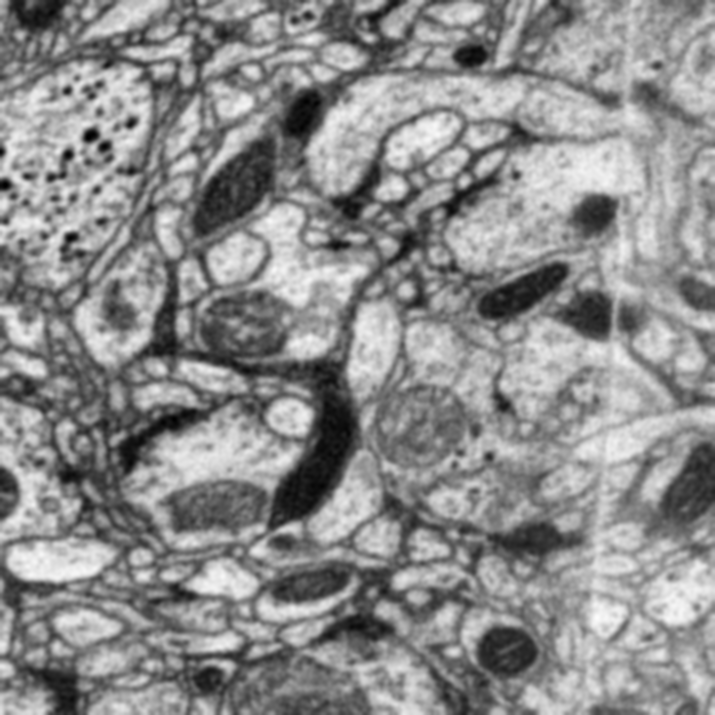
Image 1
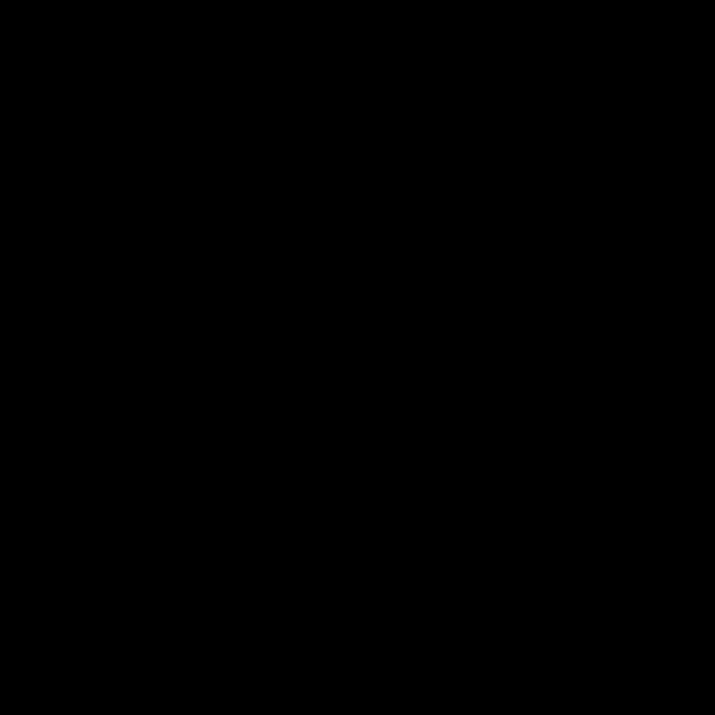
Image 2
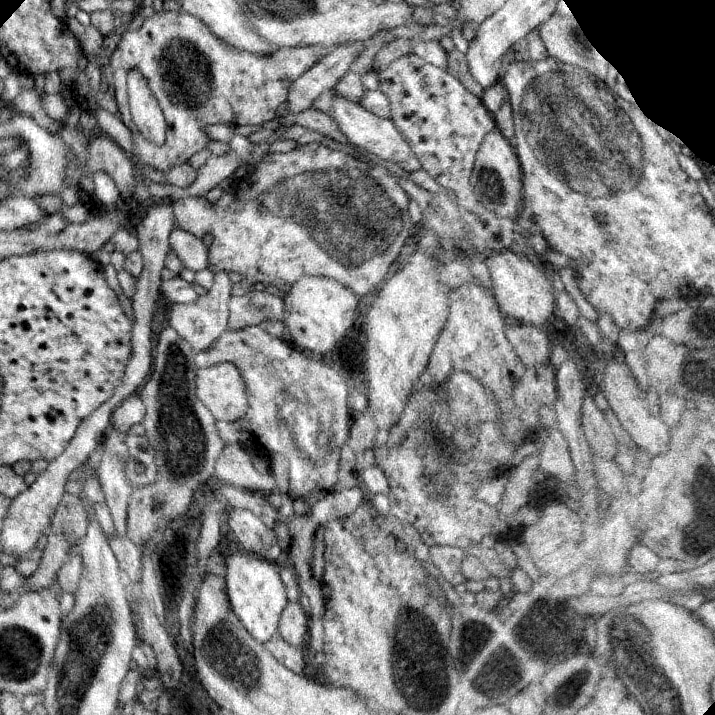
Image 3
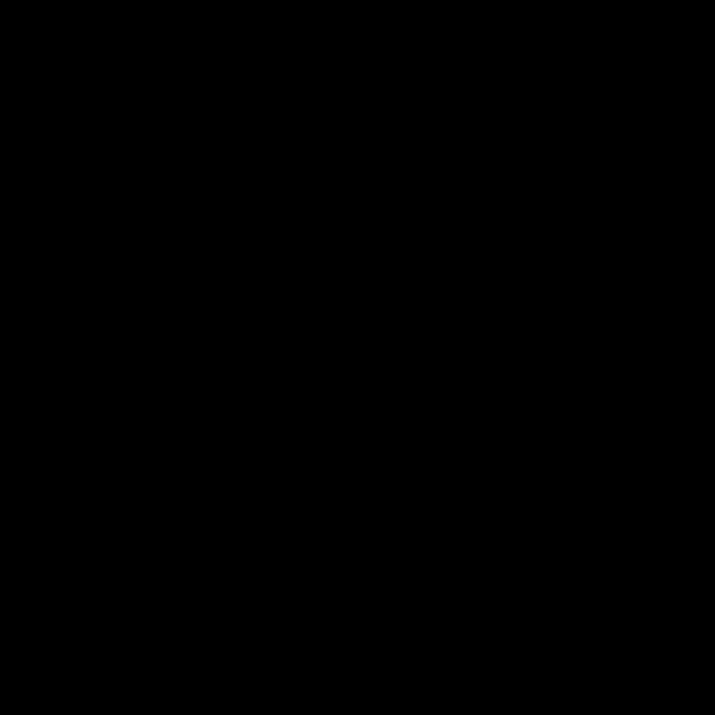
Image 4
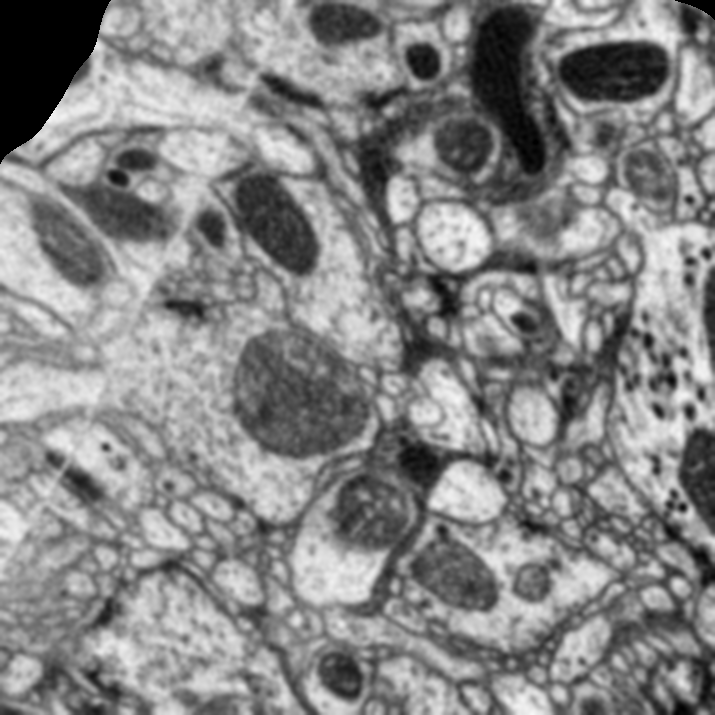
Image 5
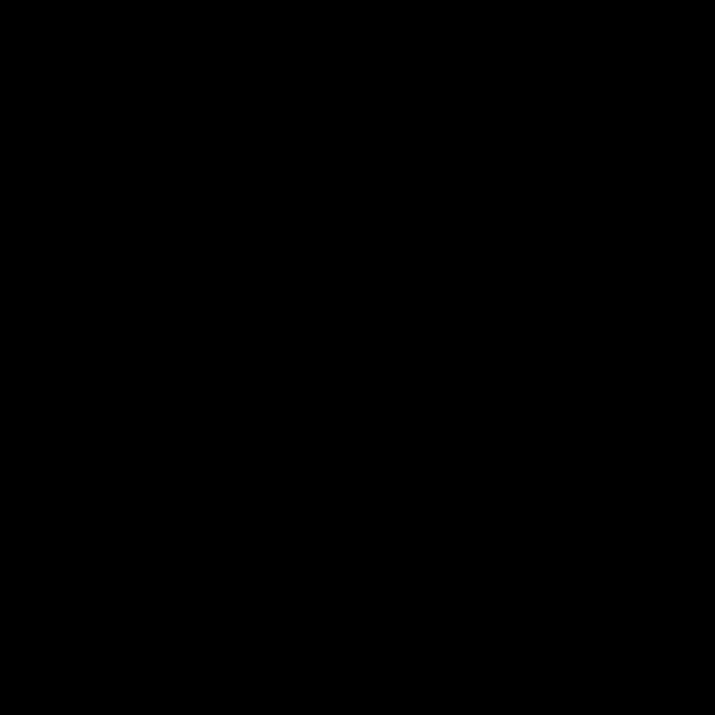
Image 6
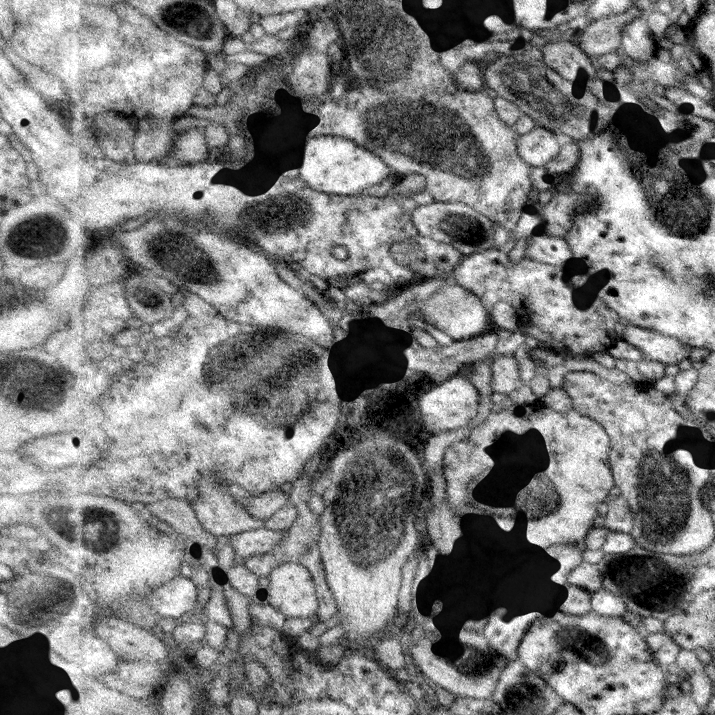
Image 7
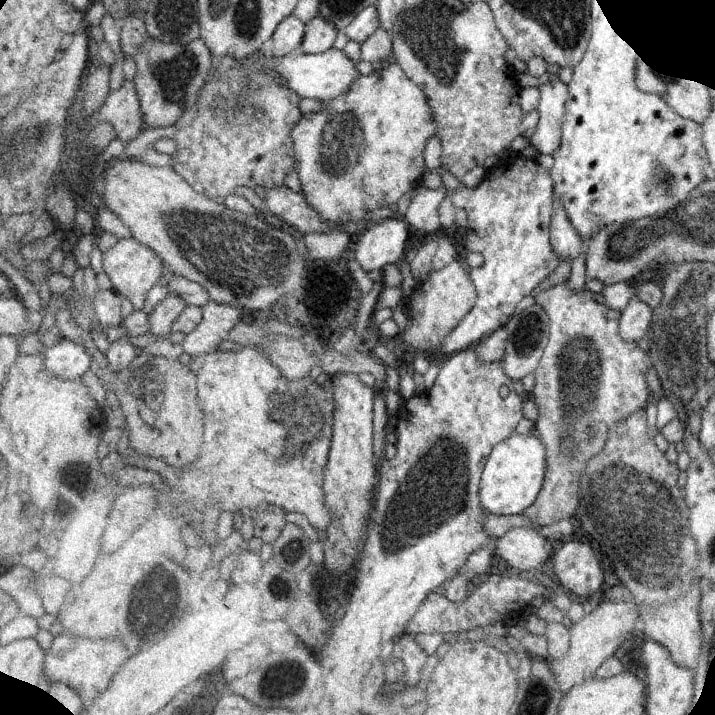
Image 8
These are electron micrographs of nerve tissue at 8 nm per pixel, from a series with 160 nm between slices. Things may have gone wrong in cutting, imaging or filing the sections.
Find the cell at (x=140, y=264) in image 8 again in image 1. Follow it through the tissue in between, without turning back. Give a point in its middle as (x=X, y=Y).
(x=382, y=537)

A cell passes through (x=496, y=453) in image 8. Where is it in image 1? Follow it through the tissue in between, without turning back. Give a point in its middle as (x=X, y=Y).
(x=414, y=144)

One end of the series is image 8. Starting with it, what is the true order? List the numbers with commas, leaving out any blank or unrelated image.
8, 7, 5, 3, 1

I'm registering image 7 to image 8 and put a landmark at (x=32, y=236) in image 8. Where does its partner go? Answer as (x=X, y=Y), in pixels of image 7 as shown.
(x=269, y=694)

